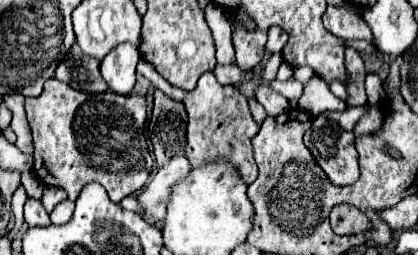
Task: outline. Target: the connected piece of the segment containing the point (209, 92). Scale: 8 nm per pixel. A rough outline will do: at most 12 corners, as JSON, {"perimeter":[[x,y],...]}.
{"perimeter":[[140,61],[138,73],[188,113],[192,167],[219,157],[246,185],[258,167],[250,137],[260,125],[244,95],[212,73],[174,89]]}

